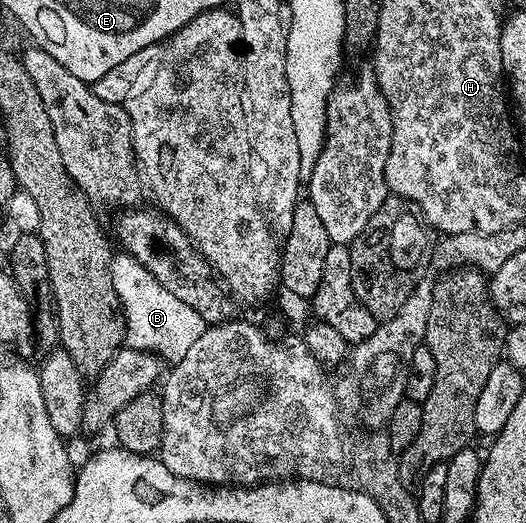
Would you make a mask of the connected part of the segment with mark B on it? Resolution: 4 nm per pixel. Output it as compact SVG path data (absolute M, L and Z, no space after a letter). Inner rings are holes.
M126 252L115 253L111 260L111 276L114 290L123 306L124 319L127 322L125 347L132 350L149 350L163 361L174 364L186 356L187 349L201 336L208 325L200 314L171 295L152 273L146 271Z

